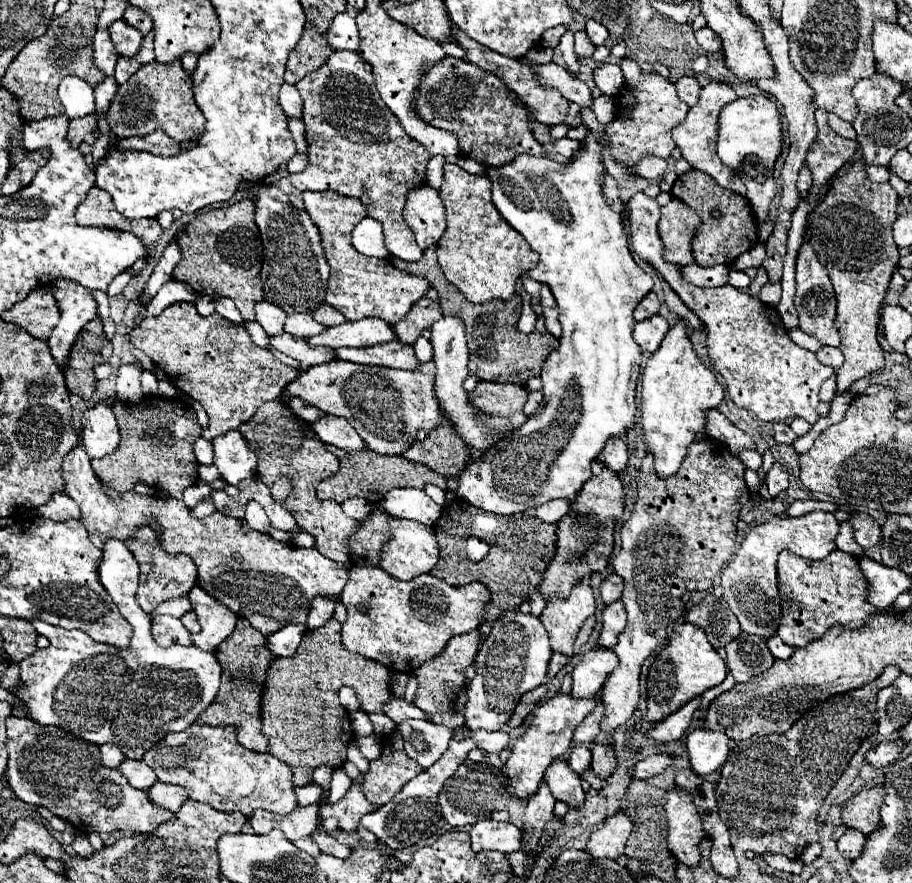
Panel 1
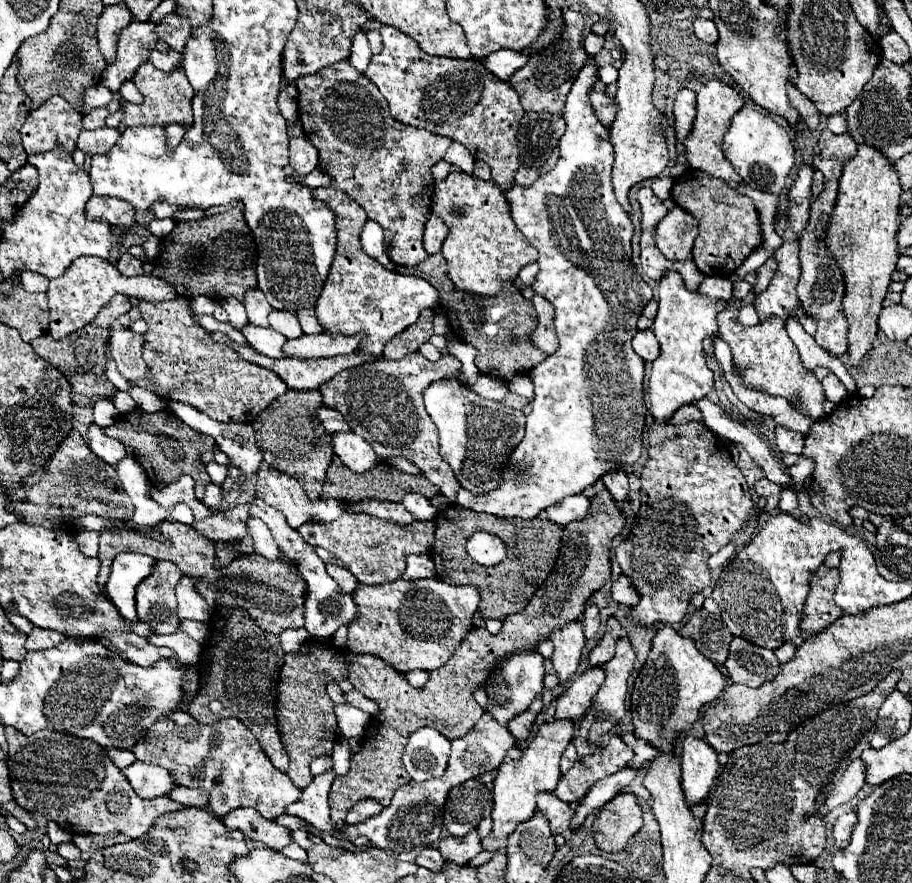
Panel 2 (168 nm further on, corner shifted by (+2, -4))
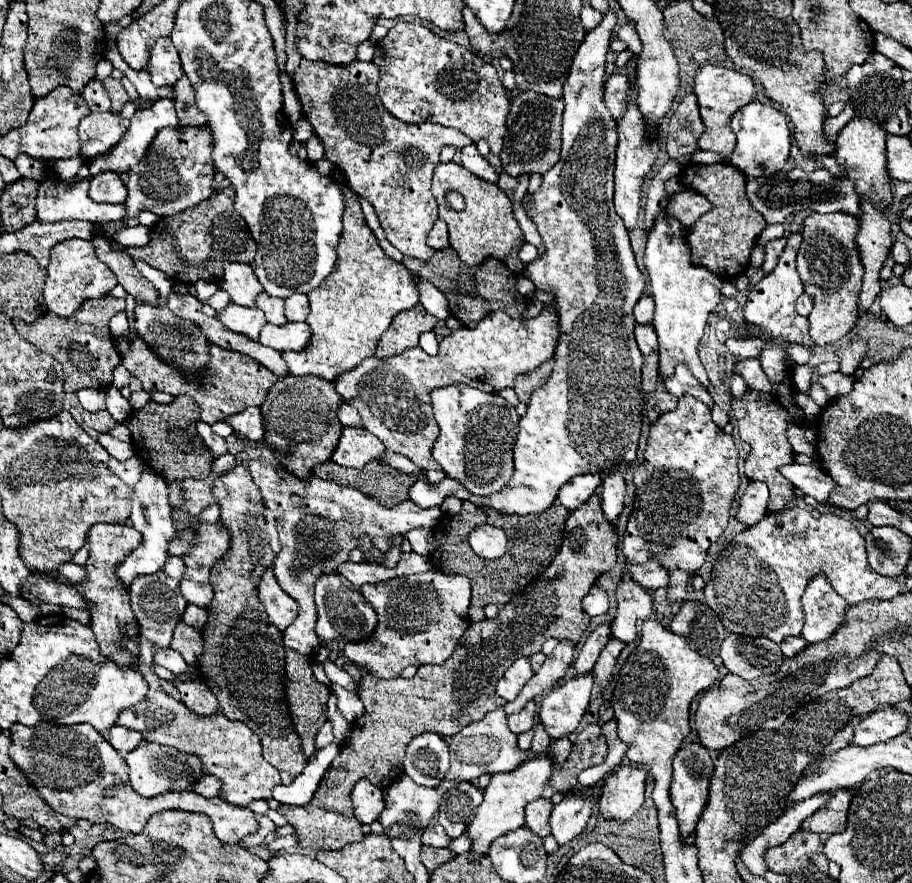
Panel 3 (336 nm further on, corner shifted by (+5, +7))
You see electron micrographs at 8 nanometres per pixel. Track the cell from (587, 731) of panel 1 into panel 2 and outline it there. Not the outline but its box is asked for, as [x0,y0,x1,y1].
[591,638,635,722]

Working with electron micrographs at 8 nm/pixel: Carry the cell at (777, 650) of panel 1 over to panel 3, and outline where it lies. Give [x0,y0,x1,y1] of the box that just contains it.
[780,637,806,657]

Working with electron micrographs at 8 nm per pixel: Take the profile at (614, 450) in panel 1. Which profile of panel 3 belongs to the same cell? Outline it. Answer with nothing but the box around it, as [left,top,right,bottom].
[600,471,626,525]

